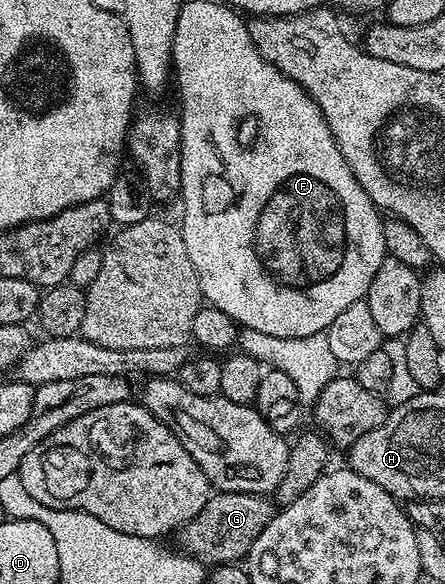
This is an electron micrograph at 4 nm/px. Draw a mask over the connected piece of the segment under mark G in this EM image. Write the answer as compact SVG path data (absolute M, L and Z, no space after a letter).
M214 492L198 515L177 531L177 545L190 557L211 567L238 564L249 554L256 536L268 528L275 513L275 503L269 497L244 492Z

